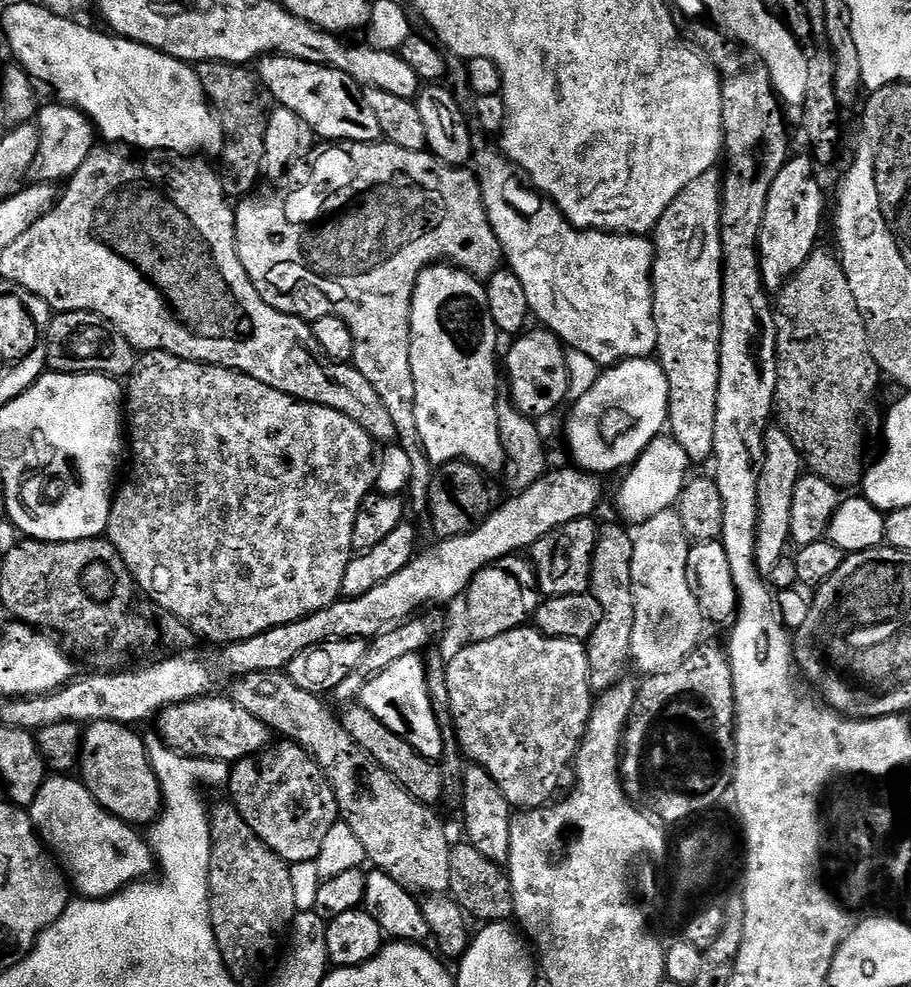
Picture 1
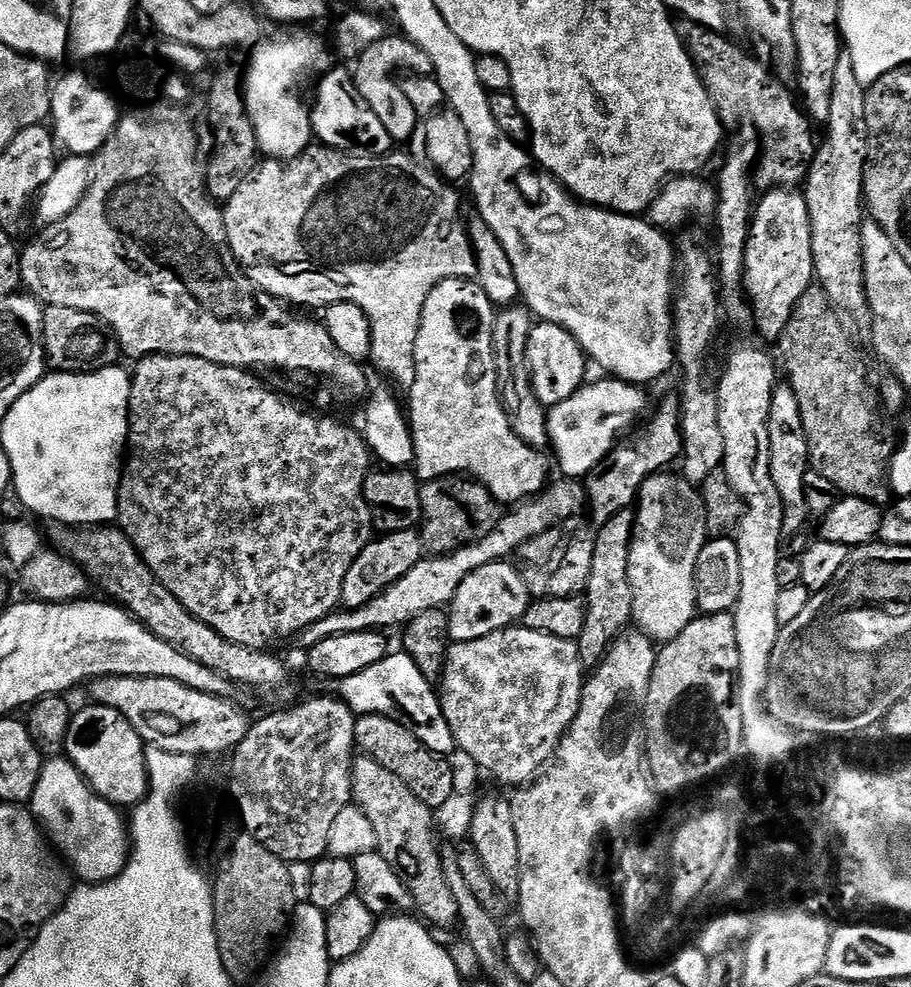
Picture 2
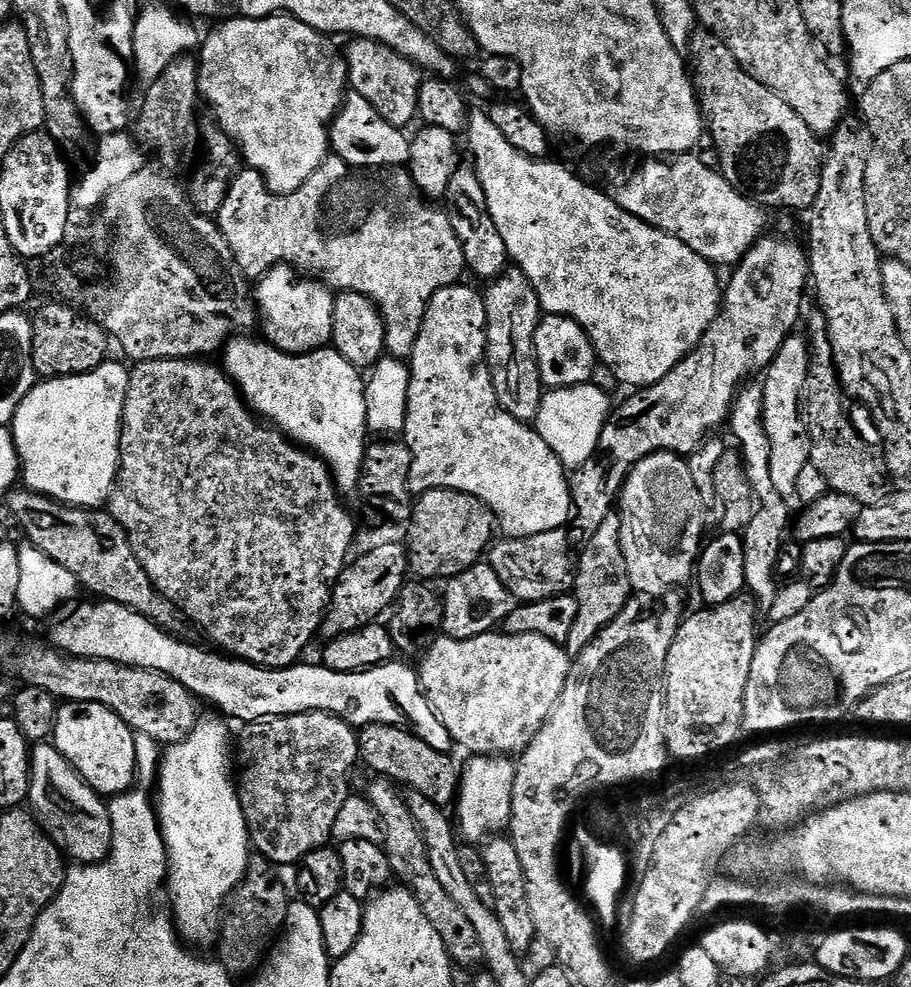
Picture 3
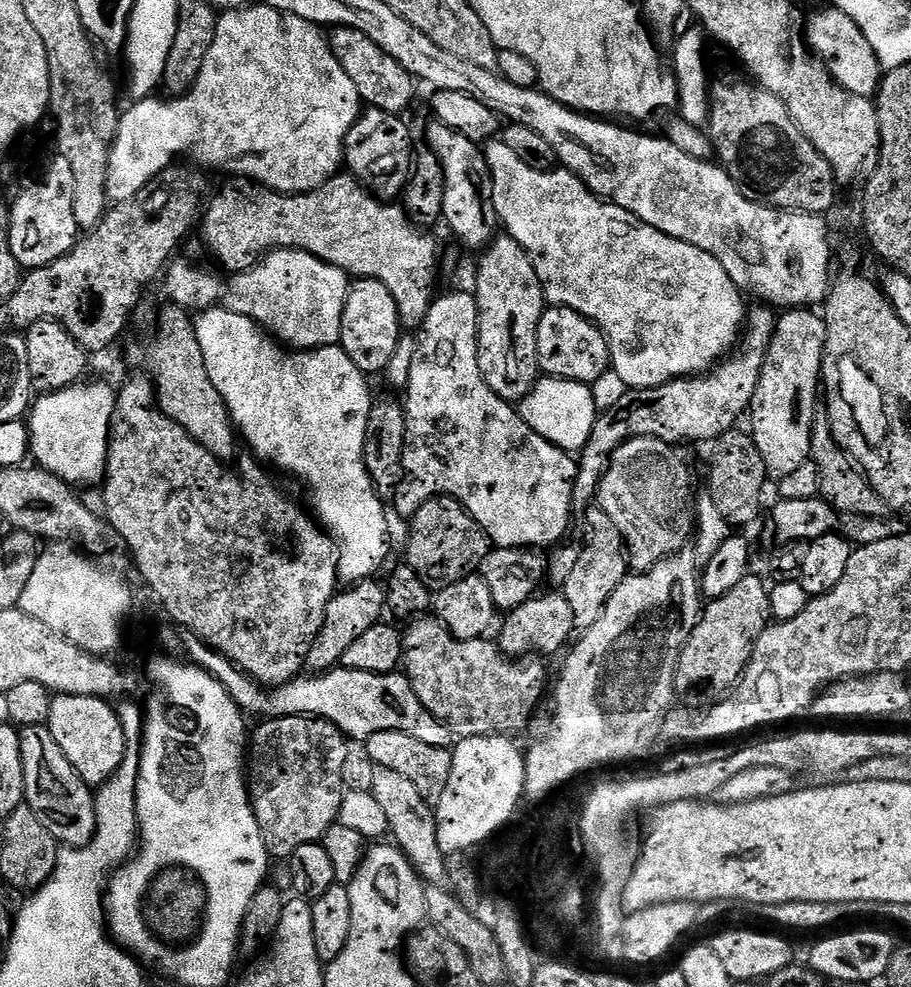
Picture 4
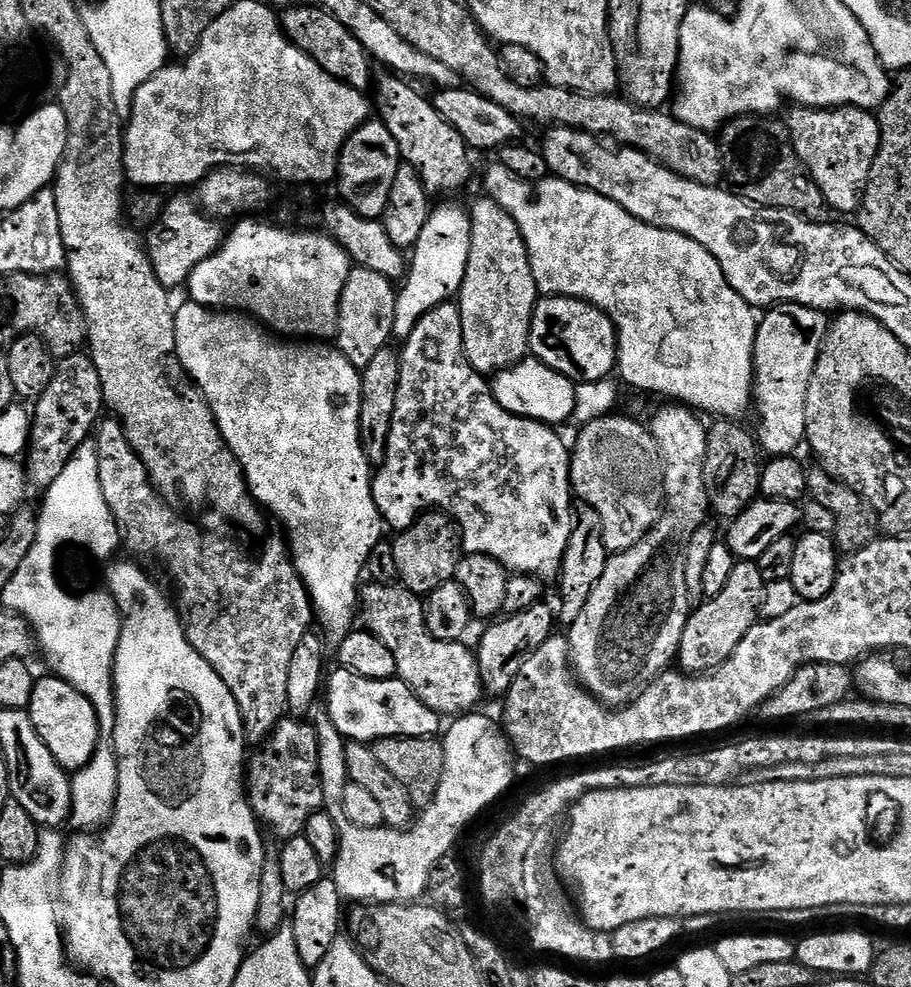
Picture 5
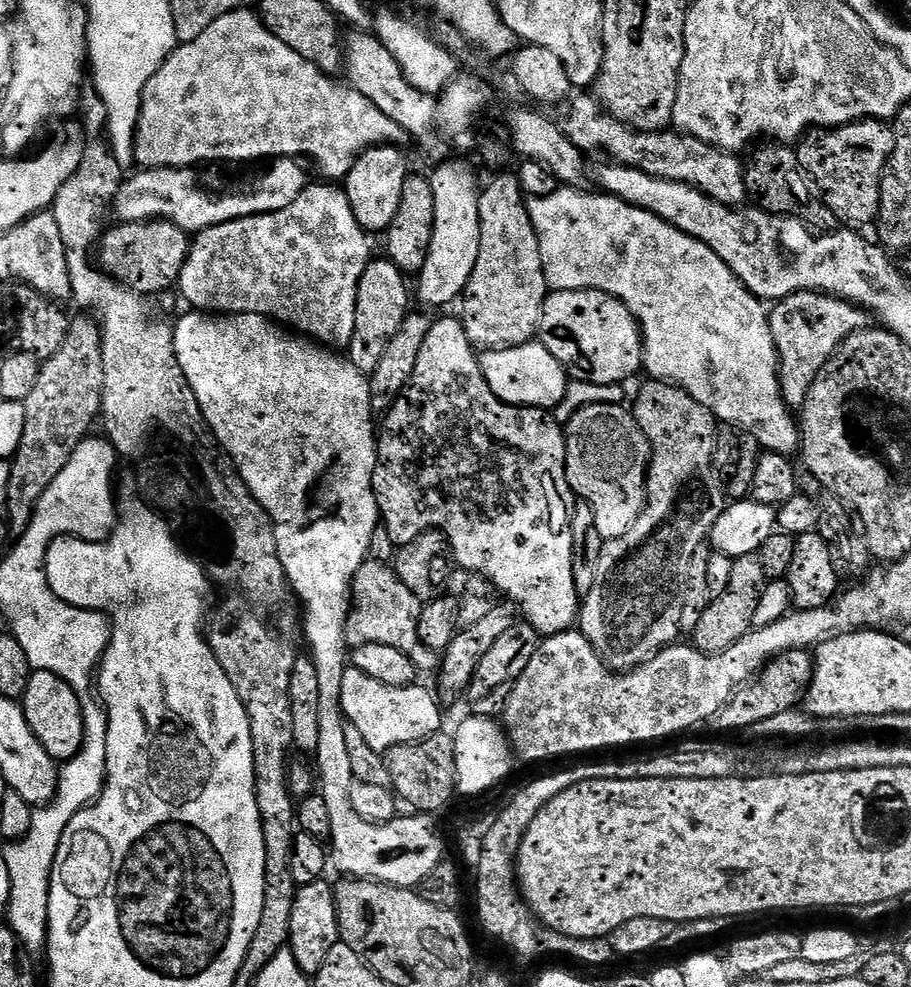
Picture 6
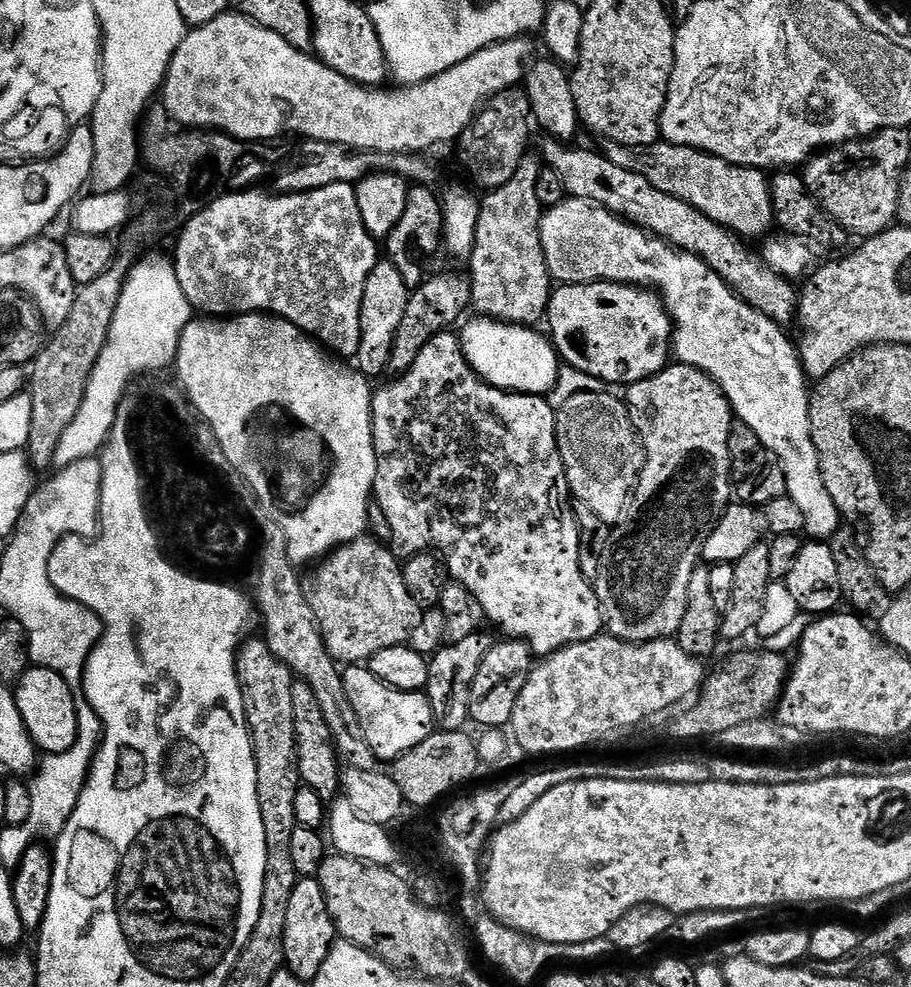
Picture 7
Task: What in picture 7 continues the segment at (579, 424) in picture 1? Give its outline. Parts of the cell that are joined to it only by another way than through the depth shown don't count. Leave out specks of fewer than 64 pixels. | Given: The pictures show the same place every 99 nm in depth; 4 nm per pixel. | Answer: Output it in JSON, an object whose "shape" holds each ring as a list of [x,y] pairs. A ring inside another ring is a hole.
{"shape":[[[475,318],[459,333],[460,345],[464,348],[464,356],[476,375],[496,388],[505,392],[526,392],[529,396],[544,396],[551,392],[559,378],[562,361],[556,355],[556,345],[547,335],[539,336],[537,329],[522,324],[504,324],[501,320]]]}

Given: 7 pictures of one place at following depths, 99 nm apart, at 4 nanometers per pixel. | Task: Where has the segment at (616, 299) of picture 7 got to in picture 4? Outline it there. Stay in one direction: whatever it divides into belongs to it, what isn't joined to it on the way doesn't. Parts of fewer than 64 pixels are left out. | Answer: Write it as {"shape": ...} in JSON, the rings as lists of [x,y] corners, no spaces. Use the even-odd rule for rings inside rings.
{"shape":[[[549,307],[538,322],[536,337],[540,371],[544,376],[558,376],[562,380],[577,380],[592,386],[610,368],[608,339],[597,324],[572,308]]]}

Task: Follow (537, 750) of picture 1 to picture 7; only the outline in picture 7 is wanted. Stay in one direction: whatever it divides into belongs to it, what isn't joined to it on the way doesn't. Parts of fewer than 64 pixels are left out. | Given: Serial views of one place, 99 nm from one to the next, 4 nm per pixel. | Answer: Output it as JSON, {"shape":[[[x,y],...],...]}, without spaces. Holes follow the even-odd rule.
{"shape":[[[365,534],[329,552],[315,568],[316,573],[306,580],[308,601],[324,635],[326,650],[341,665],[359,665],[386,646],[411,641],[422,610],[406,590],[404,569],[391,547]]]}

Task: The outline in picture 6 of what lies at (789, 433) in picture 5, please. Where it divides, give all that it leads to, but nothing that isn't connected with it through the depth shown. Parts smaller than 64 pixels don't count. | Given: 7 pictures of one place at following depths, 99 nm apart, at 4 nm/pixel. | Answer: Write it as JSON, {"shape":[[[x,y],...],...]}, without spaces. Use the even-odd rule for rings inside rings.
{"shape":[[[799,292],[786,297],[771,309],[768,325],[780,355],[780,389],[789,408],[796,410],[808,397],[816,375],[828,365],[849,336],[865,327],[865,313],[846,300],[819,292]]]}

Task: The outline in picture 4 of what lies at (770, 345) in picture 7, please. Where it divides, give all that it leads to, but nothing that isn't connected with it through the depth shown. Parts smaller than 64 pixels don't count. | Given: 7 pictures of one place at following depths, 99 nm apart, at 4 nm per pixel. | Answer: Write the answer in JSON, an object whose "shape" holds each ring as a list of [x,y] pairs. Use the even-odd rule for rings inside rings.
{"shape":[[[493,139],[484,148],[484,157],[492,171],[494,190],[492,201],[496,207],[496,217],[504,228],[508,227],[505,228],[507,235],[513,236],[528,251],[528,256],[534,262],[534,270],[540,279],[540,285],[544,287],[545,301],[552,306],[563,306],[581,312],[587,320],[599,326],[600,331],[608,339],[610,368],[618,372],[629,389],[662,386],[675,377],[699,376],[716,367],[721,358],[727,357],[737,347],[746,321],[746,305],[744,306],[743,300],[745,297],[730,278],[730,274],[726,274],[718,258],[706,254],[706,250],[698,250],[698,246],[690,242],[682,242],[678,238],[666,235],[662,230],[654,230],[654,226],[642,222],[637,216],[622,210],[617,204],[594,195],[575,172],[567,170],[543,172],[526,166],[526,162],[522,162],[522,158],[518,158],[518,154],[514,154],[514,150],[510,150],[510,146],[506,146],[503,139]]]}

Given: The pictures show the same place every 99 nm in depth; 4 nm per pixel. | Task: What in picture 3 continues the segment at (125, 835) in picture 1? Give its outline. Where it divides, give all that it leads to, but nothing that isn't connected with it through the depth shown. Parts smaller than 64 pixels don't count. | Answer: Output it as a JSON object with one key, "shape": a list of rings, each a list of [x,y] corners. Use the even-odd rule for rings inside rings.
{"shape":[[[40,742],[31,749],[28,800],[31,811],[40,821],[40,827],[69,861],[77,865],[98,864],[107,858],[112,850],[112,823],[108,805],[100,793],[72,769],[55,743]]]}

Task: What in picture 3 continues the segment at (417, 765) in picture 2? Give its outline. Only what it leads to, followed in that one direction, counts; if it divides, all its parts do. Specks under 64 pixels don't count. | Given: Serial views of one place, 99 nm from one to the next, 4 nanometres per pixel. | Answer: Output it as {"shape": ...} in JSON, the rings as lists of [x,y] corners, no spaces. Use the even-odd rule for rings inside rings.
{"shape":[[[367,724],[364,728],[359,729],[358,739],[360,760],[366,767],[373,768],[377,777],[387,778],[418,794],[426,794],[426,798],[430,798],[430,802],[434,802],[442,809],[447,809],[448,803],[451,805],[457,799],[461,773],[449,753],[434,750],[434,746],[426,746],[426,742],[422,742],[422,738],[418,738],[411,730],[399,728],[393,724]]]}

